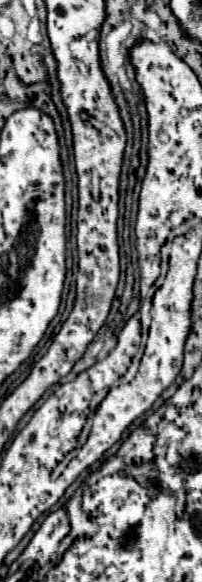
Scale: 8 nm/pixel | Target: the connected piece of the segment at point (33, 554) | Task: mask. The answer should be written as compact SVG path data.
M61 508L57 512L51 512L45 518L45 522L41 524L41 528L35 532L35 536L31 538L31 542L25 548L25 552L19 556L19 562L31 558L39 566L49 564L57 556L59 542L67 534L69 534L69 516L67 516L67 510Z

